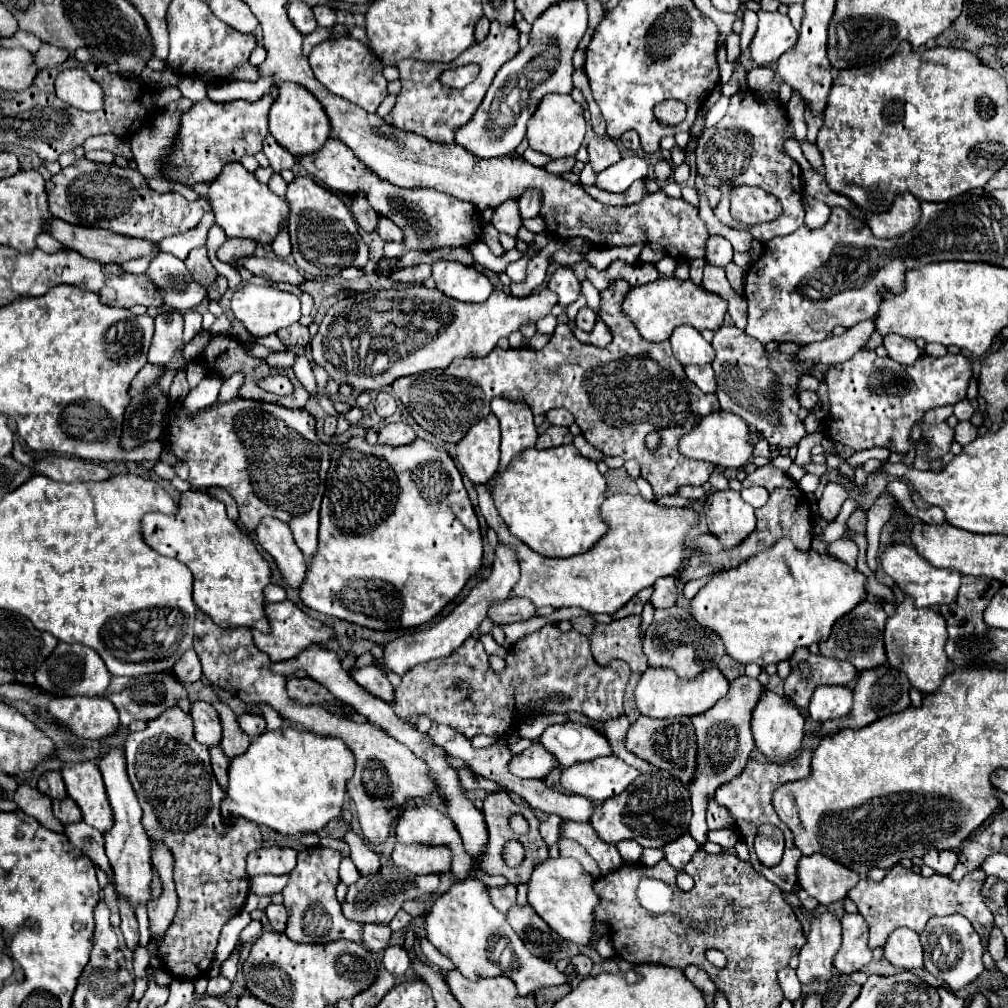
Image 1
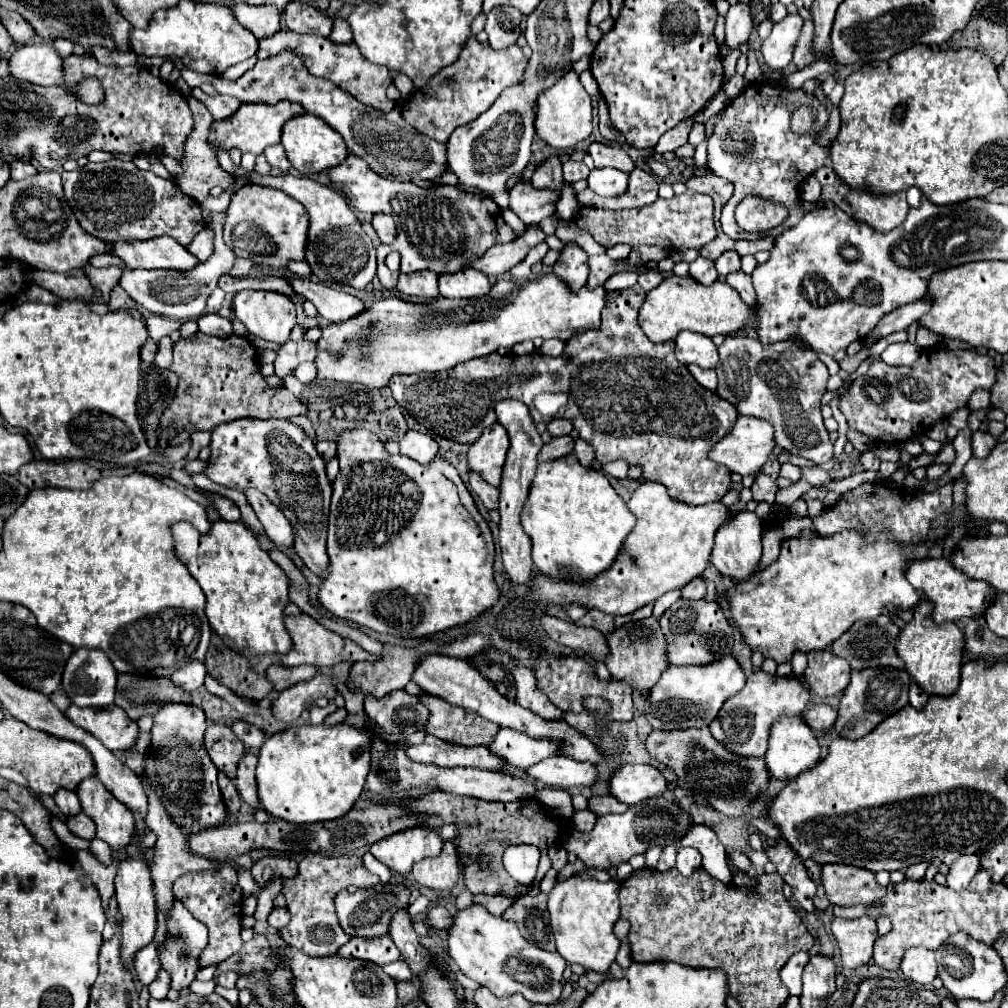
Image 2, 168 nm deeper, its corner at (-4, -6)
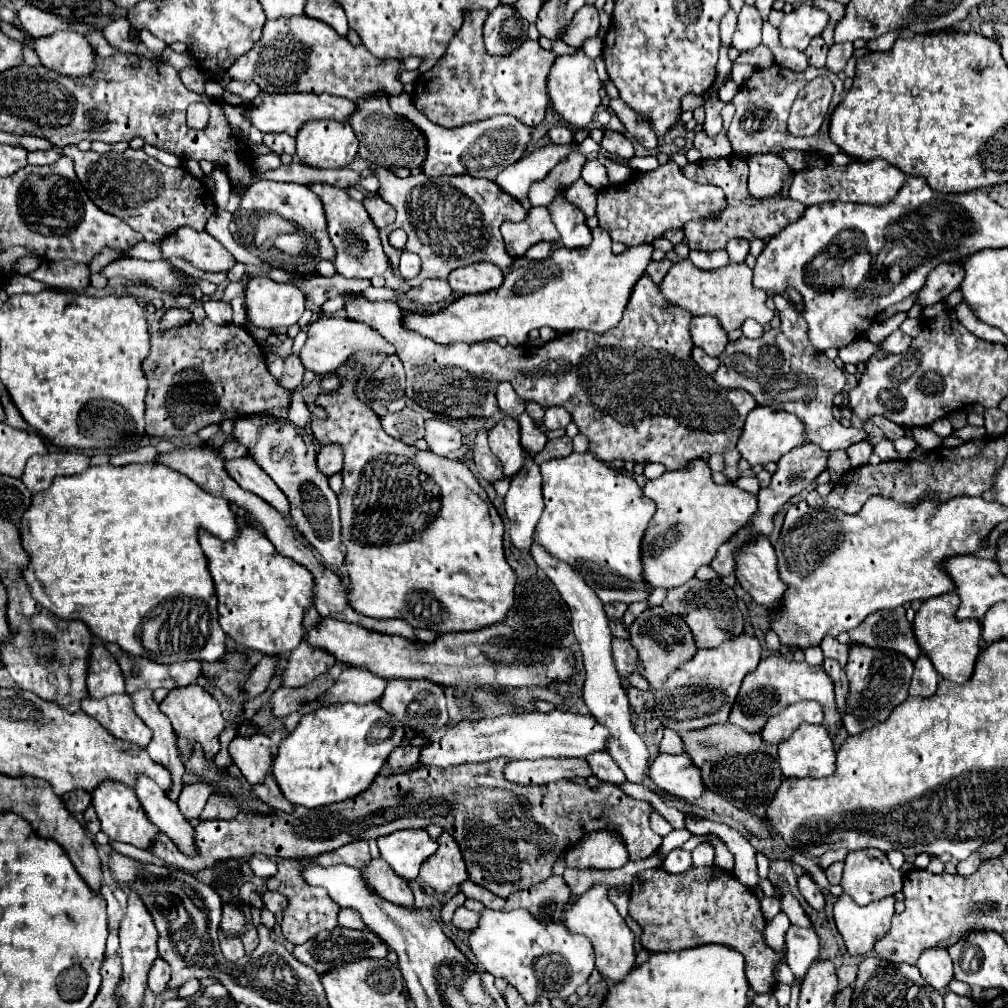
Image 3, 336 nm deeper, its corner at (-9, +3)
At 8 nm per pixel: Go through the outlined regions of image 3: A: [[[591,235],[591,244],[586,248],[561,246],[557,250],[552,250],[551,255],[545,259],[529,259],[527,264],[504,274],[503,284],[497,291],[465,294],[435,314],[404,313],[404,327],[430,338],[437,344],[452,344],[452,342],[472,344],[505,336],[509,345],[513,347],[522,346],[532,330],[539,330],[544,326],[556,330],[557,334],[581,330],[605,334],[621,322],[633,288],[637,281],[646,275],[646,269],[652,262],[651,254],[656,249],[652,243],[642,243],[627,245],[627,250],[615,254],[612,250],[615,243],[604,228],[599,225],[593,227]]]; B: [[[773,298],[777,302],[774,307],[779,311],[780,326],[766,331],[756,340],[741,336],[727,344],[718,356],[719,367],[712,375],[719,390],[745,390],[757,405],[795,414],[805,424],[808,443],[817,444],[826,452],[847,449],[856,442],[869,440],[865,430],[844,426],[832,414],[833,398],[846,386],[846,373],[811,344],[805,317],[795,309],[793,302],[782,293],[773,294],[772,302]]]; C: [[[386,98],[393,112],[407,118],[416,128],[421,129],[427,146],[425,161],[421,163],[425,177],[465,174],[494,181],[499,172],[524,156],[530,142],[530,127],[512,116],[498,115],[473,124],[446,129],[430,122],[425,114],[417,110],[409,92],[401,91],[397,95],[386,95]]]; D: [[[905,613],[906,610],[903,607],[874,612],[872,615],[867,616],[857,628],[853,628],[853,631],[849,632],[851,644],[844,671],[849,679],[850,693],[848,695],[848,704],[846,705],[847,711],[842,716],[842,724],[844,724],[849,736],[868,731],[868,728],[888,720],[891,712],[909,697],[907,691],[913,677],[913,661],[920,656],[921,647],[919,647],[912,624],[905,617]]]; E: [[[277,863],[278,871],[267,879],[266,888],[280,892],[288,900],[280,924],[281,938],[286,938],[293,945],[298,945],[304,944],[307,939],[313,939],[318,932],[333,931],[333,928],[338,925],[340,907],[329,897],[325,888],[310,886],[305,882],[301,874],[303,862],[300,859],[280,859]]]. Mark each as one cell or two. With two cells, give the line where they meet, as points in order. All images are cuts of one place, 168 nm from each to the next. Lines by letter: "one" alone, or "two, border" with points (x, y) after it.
A: one
B: one
C: one
D: two, border (851, 643), (862, 643), (870, 647), (890, 648), (904, 653), (912, 661)
E: one

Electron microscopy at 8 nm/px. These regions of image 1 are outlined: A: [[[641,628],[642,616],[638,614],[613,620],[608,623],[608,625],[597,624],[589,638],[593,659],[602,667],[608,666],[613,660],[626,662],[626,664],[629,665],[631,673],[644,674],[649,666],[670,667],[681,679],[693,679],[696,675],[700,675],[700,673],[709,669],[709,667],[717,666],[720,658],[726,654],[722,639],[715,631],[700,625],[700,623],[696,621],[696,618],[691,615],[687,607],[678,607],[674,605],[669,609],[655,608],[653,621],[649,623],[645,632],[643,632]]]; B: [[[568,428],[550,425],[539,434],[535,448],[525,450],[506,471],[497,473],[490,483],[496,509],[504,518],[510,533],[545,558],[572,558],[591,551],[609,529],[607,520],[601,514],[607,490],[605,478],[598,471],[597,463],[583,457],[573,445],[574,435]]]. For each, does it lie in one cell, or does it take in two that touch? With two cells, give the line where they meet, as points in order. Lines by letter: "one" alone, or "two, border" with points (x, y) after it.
A: two, border (643, 632), (642, 652), (649, 665)
B: two, border (572, 444), (566, 443), (547, 449), (535, 448)

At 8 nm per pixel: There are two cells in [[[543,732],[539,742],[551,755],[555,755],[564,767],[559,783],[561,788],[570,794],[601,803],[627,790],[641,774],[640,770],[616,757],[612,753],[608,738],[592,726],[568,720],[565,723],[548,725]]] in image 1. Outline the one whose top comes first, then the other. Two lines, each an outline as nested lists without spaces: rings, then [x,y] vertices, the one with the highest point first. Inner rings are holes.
[[[568,720],[548,725],[543,732],[539,742],[564,768],[613,754],[608,738],[592,726]]]
[[[612,754],[587,763],[576,763],[564,768],[561,774],[561,788],[601,803],[627,790],[641,771]]]

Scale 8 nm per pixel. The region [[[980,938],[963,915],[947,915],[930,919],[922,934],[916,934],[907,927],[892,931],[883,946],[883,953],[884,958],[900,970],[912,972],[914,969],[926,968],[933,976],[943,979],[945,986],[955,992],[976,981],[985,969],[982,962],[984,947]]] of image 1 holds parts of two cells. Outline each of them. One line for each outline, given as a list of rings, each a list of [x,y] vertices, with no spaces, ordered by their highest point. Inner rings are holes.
[[[955,914],[930,919],[919,937],[924,950],[924,968],[933,976],[943,979],[949,990],[958,991],[982,975],[985,966],[982,962],[984,947],[980,942],[981,937],[976,934],[974,927],[963,915]]]
[[[907,927],[892,931],[883,949],[884,958],[900,970],[912,972],[924,967],[924,950],[919,934]]]

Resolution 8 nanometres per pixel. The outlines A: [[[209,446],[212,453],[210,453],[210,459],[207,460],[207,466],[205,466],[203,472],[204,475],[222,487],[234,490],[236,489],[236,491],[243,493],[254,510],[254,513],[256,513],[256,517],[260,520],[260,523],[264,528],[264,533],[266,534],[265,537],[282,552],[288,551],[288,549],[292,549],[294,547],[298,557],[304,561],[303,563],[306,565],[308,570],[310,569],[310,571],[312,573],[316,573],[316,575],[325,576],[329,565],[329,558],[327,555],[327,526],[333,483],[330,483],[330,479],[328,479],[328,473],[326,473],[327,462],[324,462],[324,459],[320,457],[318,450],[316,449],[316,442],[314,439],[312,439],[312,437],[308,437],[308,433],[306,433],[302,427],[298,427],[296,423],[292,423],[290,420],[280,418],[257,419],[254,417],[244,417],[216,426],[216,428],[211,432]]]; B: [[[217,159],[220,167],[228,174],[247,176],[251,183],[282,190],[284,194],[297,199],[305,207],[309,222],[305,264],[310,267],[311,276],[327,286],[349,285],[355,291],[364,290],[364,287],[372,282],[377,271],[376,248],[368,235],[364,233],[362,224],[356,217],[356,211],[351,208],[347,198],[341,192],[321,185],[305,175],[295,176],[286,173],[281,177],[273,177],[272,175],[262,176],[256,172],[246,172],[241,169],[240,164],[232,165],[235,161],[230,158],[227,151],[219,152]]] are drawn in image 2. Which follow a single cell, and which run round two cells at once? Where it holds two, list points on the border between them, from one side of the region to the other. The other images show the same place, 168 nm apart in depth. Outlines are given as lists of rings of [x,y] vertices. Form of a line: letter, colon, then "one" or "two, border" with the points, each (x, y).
A: two, border (243, 493), (247, 488), (257, 488), (281, 512), (293, 530), (295, 547)
B: one

